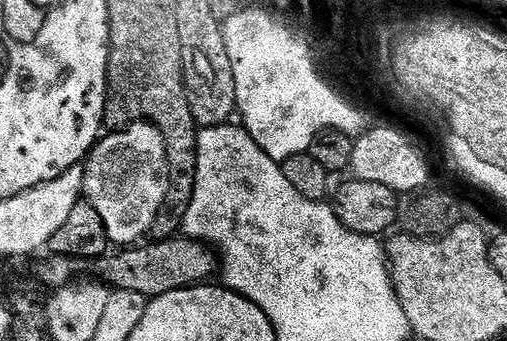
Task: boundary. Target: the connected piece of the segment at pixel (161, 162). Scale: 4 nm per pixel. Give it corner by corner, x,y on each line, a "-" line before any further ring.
136,122
119,131
108,131
91,149
81,172
84,176
83,191
97,214
101,214
107,239
112,245
131,246
142,241
150,233
155,220
161,216
165,208
163,203
168,203
173,181
173,168
171,172
167,156
169,157
167,138
161,129
150,122

